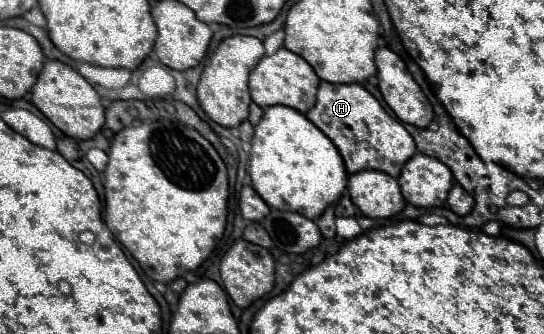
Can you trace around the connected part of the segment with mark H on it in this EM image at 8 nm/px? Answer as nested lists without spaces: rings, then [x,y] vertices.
[[[320,82],[314,108],[306,114],[308,120],[320,128],[338,148],[344,158],[348,174],[360,170],[378,170],[394,178],[400,176],[402,166],[416,154],[416,144],[406,128],[392,118],[380,102],[360,84],[328,84]]]

